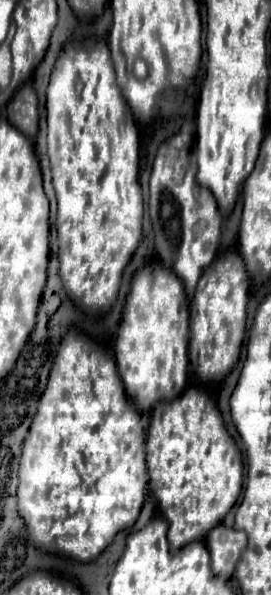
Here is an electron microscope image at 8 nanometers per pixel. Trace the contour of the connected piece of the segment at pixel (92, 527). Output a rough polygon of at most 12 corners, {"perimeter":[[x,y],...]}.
{"perimeter":[[69,329],[19,461],[43,549],[87,563],[137,521],[145,427]]}

